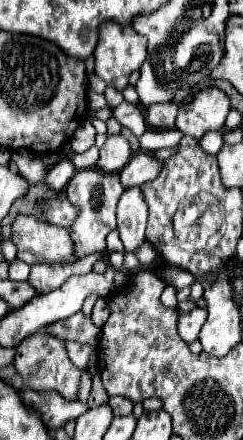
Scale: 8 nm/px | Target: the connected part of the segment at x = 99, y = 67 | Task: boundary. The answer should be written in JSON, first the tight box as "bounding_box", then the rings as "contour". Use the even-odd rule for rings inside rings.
{"bounding_box":[94,21,146,91],"contour":[[[114,21],[100,25],[100,39],[94,51],[94,73],[116,91],[124,91],[132,71],[138,71],[146,59],[146,39],[132,27]]]}

